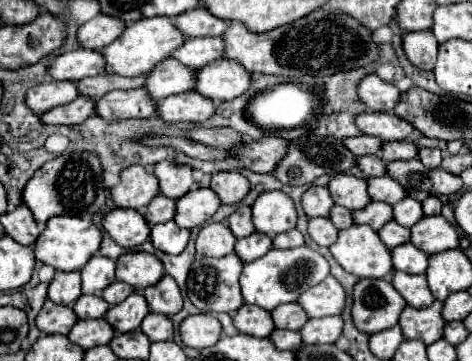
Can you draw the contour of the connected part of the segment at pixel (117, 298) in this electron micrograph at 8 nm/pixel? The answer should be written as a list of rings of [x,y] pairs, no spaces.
[[[113,282],[113,284],[109,284],[105,290],[103,290],[103,300],[109,304],[109,306],[115,306],[115,304],[119,304],[119,302],[123,302],[129,294],[133,292],[133,288],[129,286],[129,284],[123,284],[123,282]]]

